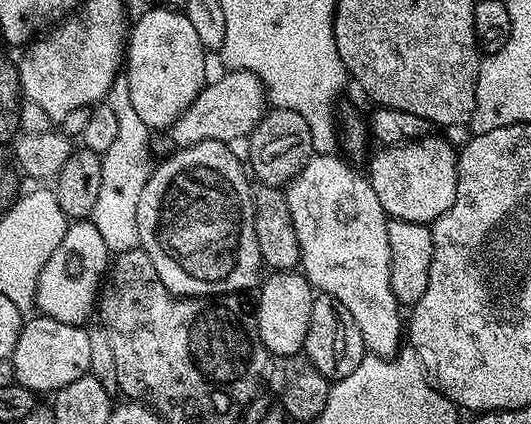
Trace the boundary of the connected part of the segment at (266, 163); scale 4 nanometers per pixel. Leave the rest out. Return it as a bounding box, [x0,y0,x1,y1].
[246,107,315,188]

